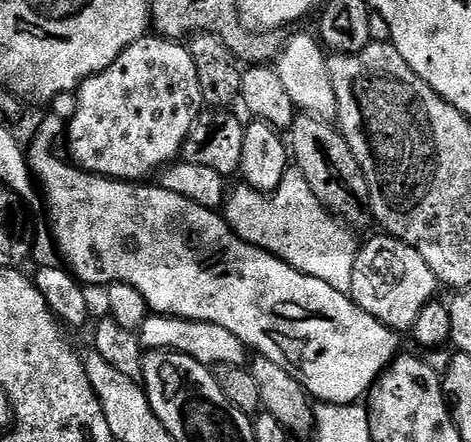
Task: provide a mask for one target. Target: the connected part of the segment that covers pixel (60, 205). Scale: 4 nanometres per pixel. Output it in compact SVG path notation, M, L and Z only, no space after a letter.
M51 111L45 115L34 133L34 142L28 145L30 172L40 186L44 205L46 201L50 208L48 225L61 260L70 261L70 273L83 286L105 287L123 281L144 295L151 314L216 323L232 331L232 335L257 356L280 363L280 367L301 383L315 402L327 405L361 402L378 381L379 374L399 356L399 334L395 330L368 315L368 311L357 305L339 286L304 275L276 255L240 239L227 225L225 216L215 210L200 207L158 183L115 181L87 173L53 157L54 144L64 133L64 121Z

